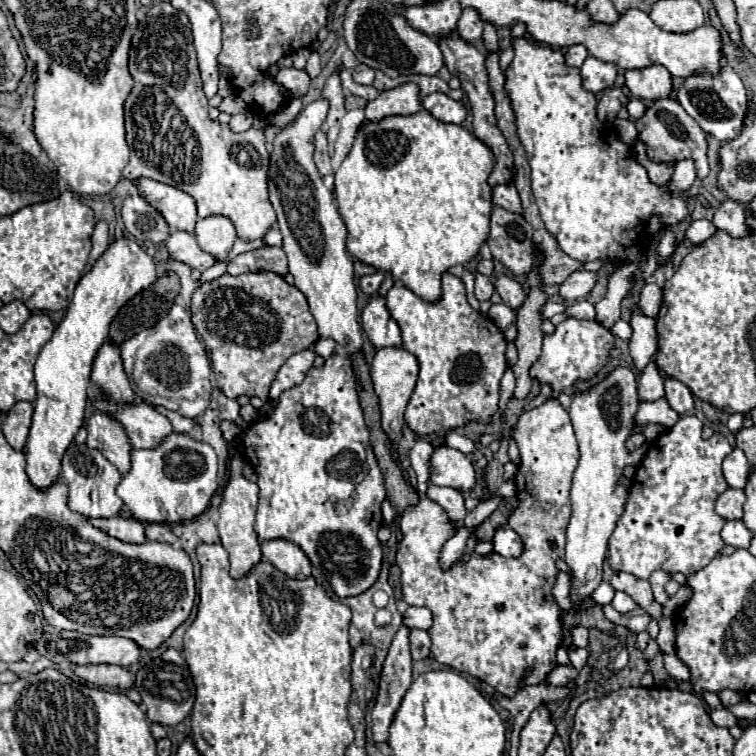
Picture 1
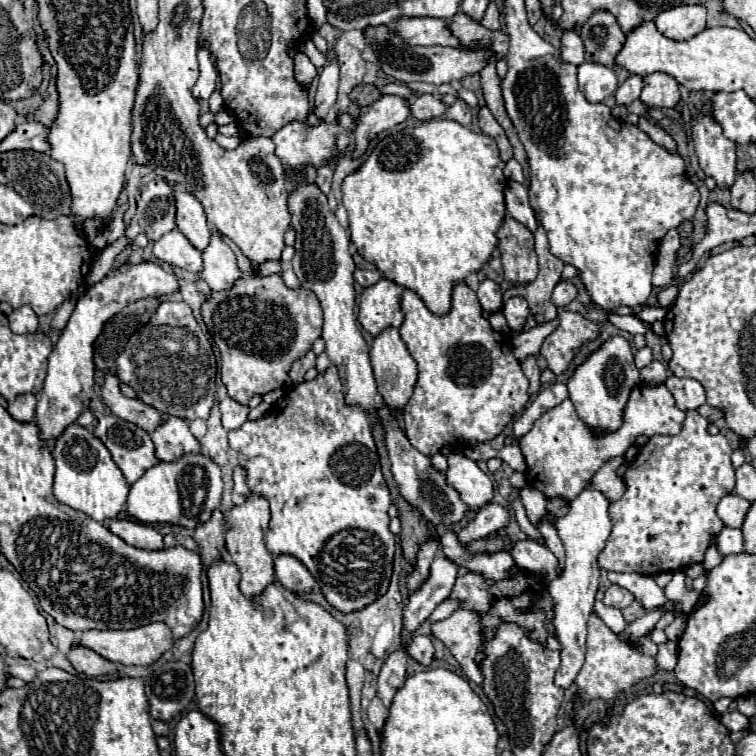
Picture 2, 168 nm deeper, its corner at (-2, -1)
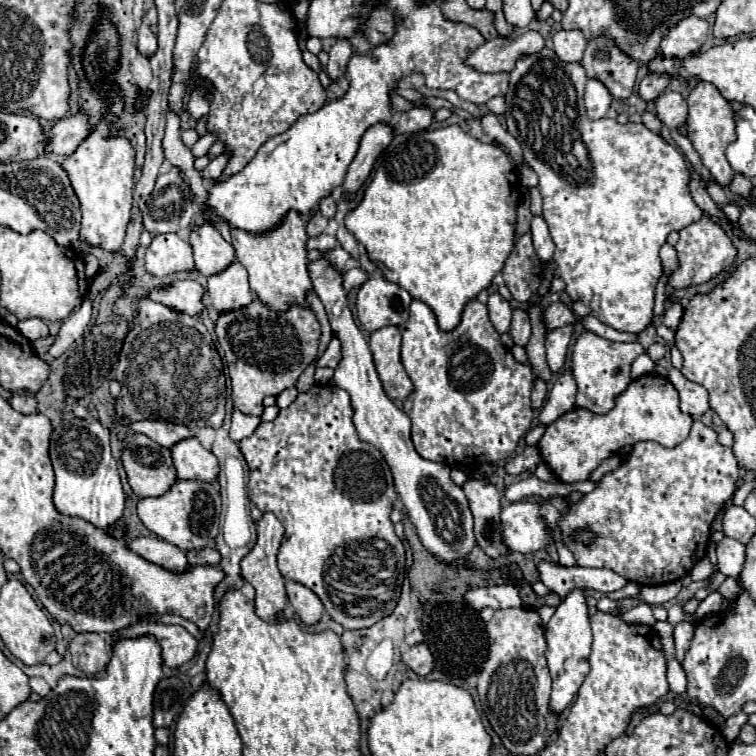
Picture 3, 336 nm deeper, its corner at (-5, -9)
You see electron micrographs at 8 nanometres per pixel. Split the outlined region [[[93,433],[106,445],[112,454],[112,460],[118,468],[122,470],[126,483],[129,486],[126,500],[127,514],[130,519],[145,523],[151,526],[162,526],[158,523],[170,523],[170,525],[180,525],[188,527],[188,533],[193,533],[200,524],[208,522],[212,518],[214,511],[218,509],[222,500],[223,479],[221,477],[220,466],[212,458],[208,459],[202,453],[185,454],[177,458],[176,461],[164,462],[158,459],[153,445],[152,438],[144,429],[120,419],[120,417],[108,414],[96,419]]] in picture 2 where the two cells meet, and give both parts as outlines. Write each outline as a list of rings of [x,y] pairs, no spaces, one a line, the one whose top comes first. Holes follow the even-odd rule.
[[[116,415],[97,418],[93,433],[112,454],[112,460],[122,470],[128,486],[160,462],[150,434]]]
[[[202,453],[185,454],[176,461],[157,462],[136,483],[129,485],[126,515],[151,526],[170,523],[188,527],[191,534],[200,524],[208,522],[221,504],[222,480],[220,466]]]

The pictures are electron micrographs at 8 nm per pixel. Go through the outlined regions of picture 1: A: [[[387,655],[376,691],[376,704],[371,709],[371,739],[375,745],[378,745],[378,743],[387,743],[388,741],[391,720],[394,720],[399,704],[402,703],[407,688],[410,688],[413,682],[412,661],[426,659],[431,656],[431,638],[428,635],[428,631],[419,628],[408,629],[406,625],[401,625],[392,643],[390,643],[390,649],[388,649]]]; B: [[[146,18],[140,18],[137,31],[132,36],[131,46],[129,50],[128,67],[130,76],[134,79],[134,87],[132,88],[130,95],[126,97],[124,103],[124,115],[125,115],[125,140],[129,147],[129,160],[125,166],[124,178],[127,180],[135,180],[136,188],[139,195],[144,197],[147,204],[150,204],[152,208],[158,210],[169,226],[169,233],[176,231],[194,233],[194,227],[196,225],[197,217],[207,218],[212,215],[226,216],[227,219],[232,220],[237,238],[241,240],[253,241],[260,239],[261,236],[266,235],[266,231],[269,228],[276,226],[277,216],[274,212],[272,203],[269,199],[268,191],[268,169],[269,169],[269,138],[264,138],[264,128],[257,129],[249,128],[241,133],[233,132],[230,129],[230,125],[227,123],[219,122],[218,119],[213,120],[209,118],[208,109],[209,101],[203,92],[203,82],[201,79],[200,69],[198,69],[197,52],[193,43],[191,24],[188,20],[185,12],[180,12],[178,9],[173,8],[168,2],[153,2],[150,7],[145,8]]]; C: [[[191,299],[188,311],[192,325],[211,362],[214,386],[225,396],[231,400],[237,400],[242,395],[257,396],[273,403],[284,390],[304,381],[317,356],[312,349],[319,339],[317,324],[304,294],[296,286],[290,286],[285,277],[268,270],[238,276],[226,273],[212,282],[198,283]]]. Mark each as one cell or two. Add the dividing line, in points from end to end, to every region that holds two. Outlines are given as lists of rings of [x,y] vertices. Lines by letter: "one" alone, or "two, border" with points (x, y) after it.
A: two, border (410, 629), (408, 633), (408, 646), (410, 657), (413, 660)
B: two, border (135, 180), (140, 176), (144, 176), (180, 188), (195, 201), (197, 216)
C: two, border (311, 348), (308, 347), (294, 353), (279, 368), (271, 382), (267, 393), (267, 401)

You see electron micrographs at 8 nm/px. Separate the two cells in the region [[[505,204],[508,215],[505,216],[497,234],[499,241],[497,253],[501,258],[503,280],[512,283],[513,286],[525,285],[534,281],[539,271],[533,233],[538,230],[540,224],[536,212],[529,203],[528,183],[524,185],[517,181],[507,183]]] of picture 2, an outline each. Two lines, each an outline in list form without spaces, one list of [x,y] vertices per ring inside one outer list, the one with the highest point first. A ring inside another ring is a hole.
[[[517,181],[507,183],[505,204],[509,216],[525,225],[532,233],[538,230],[539,218],[529,203],[528,183],[524,185]]]
[[[507,215],[497,236],[497,253],[501,258],[503,280],[512,283],[513,286],[534,281],[539,265],[532,231]]]

